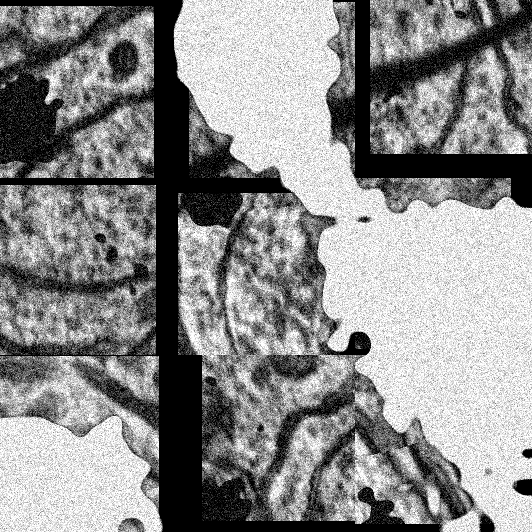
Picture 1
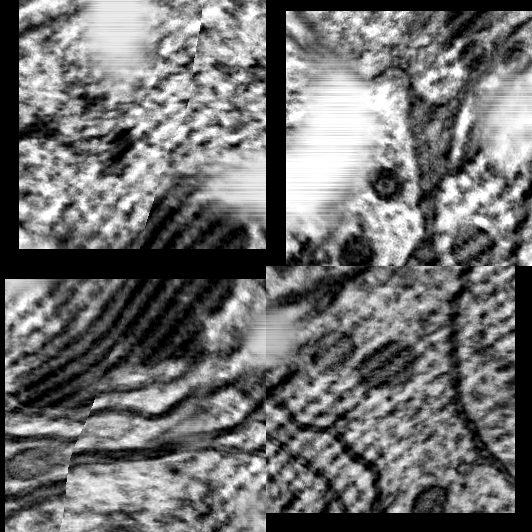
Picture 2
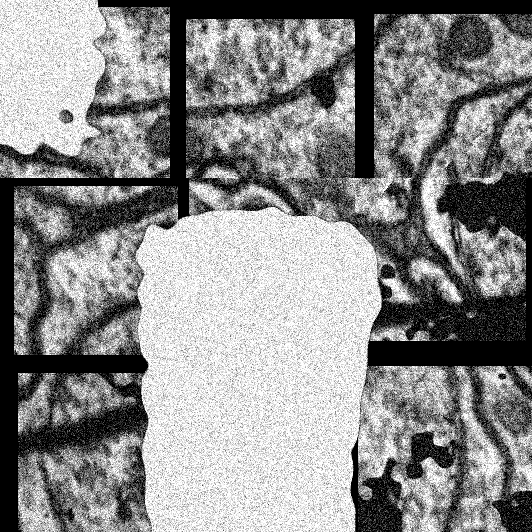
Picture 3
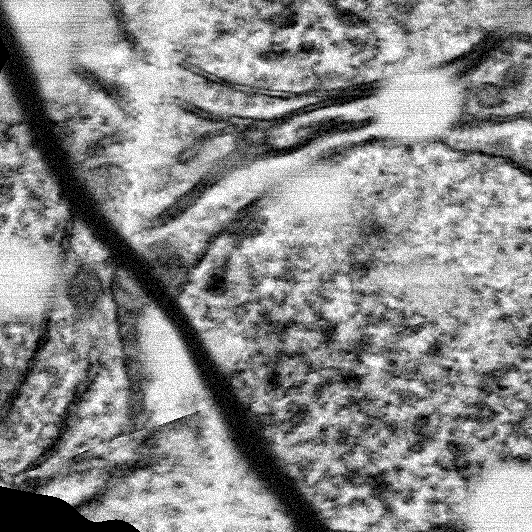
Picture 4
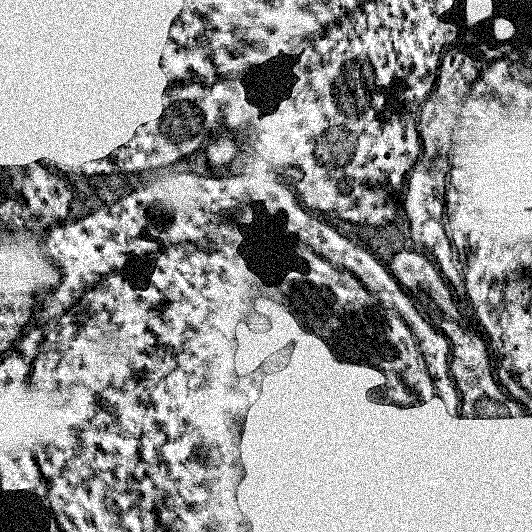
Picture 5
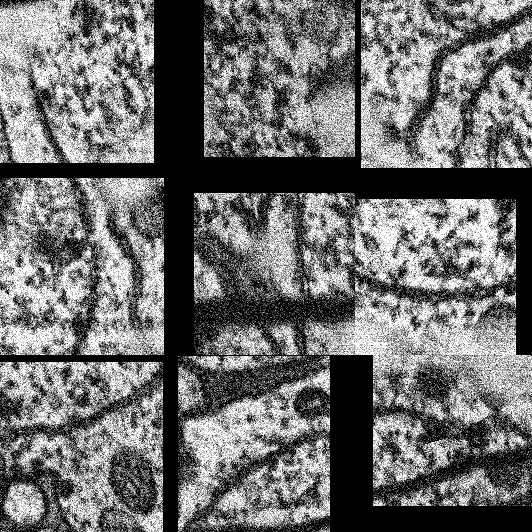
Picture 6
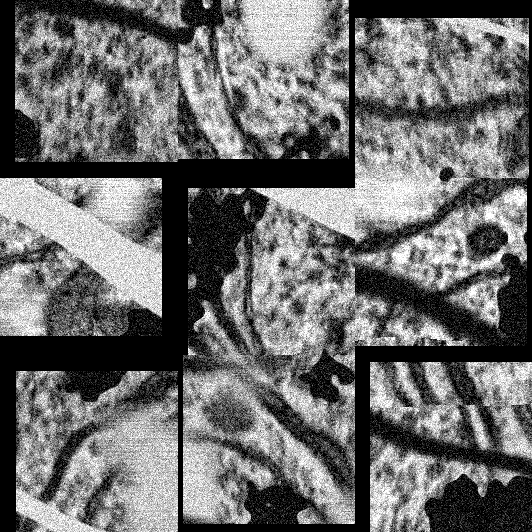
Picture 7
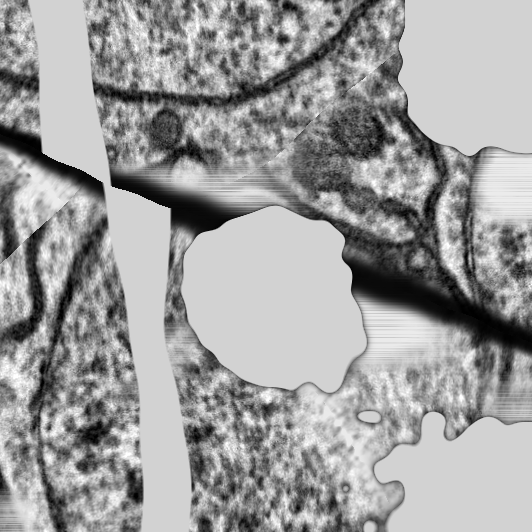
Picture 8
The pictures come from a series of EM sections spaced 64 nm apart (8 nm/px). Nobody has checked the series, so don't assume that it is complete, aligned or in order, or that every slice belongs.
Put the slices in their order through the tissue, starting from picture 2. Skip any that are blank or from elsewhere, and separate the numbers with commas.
2, 5, 6, 3, 8, 4, 1, 7

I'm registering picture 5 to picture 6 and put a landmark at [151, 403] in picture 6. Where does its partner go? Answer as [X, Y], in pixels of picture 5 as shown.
[379, 10]

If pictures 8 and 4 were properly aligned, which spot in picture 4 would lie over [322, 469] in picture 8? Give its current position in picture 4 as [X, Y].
[513, 317]

